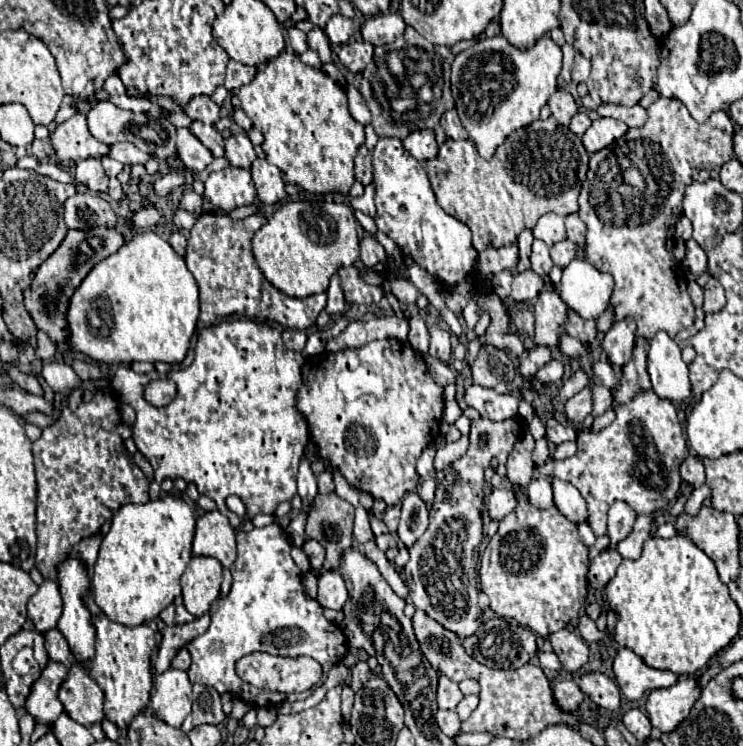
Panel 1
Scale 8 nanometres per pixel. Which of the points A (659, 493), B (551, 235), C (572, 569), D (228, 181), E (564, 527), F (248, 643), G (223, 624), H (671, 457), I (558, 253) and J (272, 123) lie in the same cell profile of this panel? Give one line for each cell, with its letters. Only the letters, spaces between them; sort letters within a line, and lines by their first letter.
A H
B
C E
D
F G
I
J

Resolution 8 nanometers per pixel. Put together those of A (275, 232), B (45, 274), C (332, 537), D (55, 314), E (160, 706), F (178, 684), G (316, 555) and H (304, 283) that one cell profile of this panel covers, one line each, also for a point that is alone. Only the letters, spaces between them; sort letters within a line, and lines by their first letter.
A H
B D
C
E F
G

